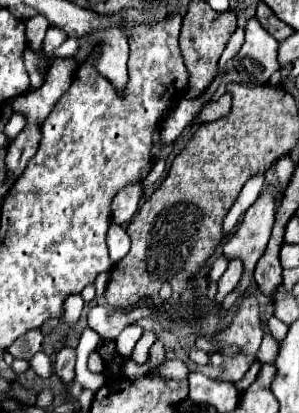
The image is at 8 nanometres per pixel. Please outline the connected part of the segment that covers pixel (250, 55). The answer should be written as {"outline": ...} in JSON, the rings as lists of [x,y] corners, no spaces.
{"outline":[[[257,19],[245,25],[245,45],[233,57],[233,65],[245,85],[265,85],[269,77],[279,71],[277,41],[271,37]]]}

